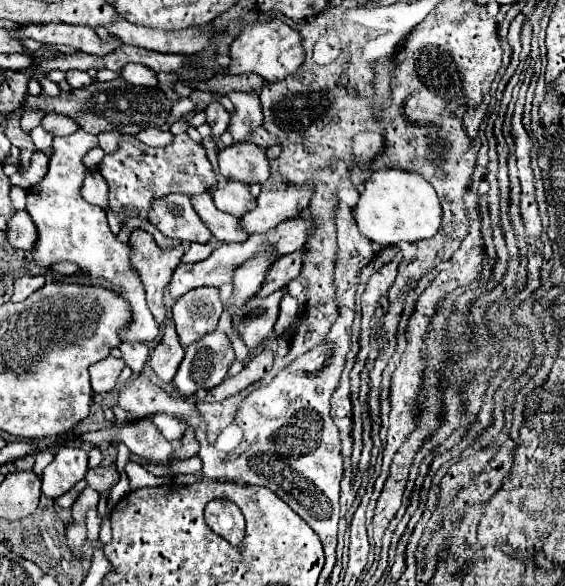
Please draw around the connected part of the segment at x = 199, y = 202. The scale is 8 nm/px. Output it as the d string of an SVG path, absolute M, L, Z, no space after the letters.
M199 194L199 196L193 196L191 200L197 214L207 224L207 228L215 234L217 240L225 244L243 244L249 238L243 226L239 226L239 220L235 220L231 214L217 210L211 194Z

